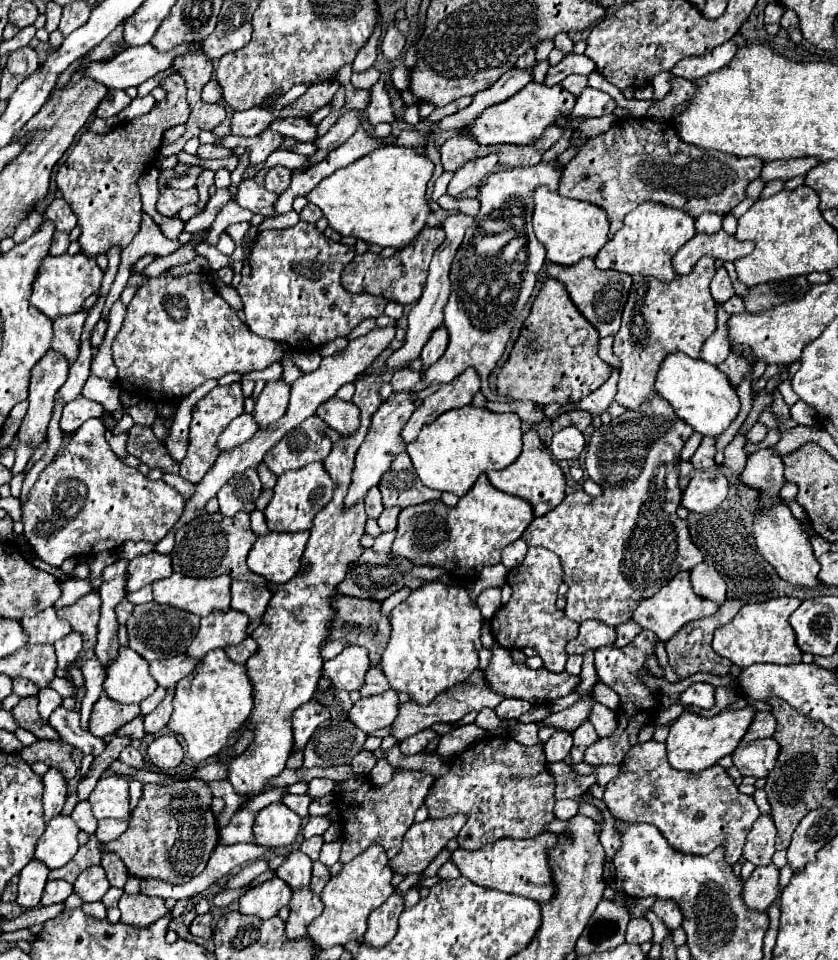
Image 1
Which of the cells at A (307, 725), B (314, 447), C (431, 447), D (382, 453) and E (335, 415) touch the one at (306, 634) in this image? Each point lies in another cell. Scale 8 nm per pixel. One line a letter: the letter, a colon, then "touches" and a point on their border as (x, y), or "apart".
A: touches (291, 720)
B: touches (329, 452)
C: apart
D: touches (354, 462)
E: touches (359, 420)

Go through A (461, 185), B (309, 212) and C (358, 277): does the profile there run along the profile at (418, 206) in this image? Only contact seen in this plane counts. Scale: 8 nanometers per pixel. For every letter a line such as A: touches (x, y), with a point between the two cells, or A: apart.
A: apart
B: touches (317, 207)
C: touches (413, 240)

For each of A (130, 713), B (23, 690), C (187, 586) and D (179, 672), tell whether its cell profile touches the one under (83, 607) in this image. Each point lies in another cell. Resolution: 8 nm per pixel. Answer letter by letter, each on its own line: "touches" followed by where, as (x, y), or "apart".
A: apart
B: apart
C: apart
D: apart

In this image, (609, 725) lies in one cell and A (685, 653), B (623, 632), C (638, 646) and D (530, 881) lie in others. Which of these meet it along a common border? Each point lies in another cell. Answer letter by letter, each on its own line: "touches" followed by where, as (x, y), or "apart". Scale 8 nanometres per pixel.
A: apart
B: apart
C: touches (615, 728)
D: apart

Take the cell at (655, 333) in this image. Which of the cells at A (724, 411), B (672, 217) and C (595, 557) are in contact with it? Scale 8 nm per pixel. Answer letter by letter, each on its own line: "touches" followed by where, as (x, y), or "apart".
A: touches (663, 361)
B: touches (655, 278)
C: touches (641, 404)

